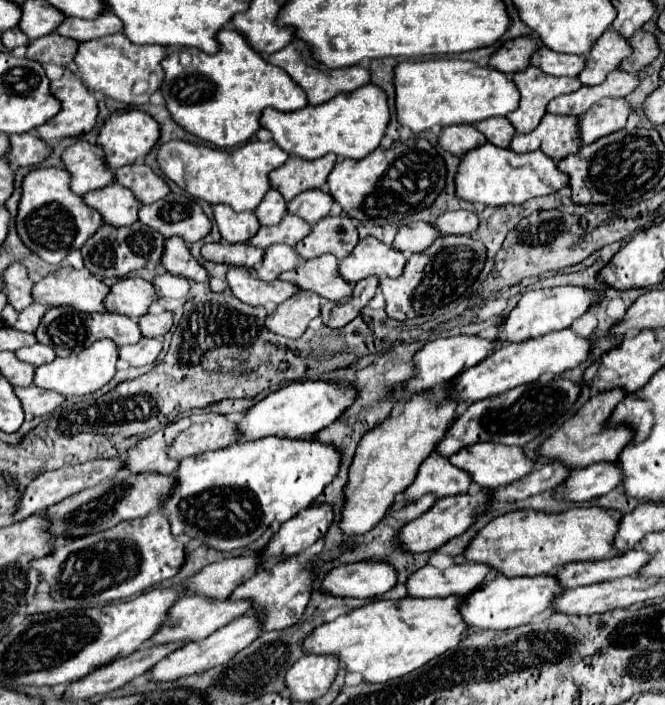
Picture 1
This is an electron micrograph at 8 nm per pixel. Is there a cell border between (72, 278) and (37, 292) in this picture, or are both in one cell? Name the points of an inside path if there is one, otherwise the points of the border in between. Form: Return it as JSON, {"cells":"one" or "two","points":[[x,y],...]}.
{"cells":"one","points":[[54,287]]}

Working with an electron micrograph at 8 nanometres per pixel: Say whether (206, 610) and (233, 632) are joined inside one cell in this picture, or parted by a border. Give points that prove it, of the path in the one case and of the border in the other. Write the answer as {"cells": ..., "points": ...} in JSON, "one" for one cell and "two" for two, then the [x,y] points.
{"cells":"two","points":[[183,644],[202,641],[202,639],[212,635],[214,631],[249,613]]}

